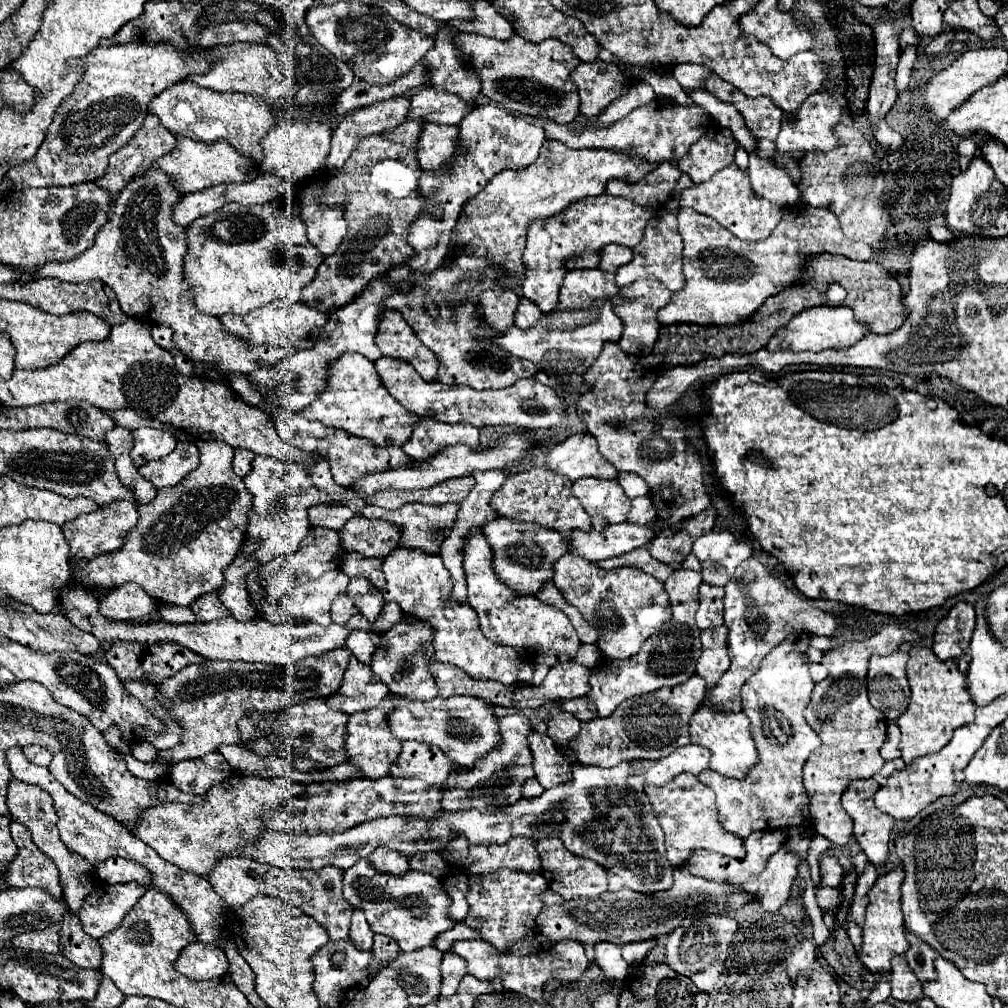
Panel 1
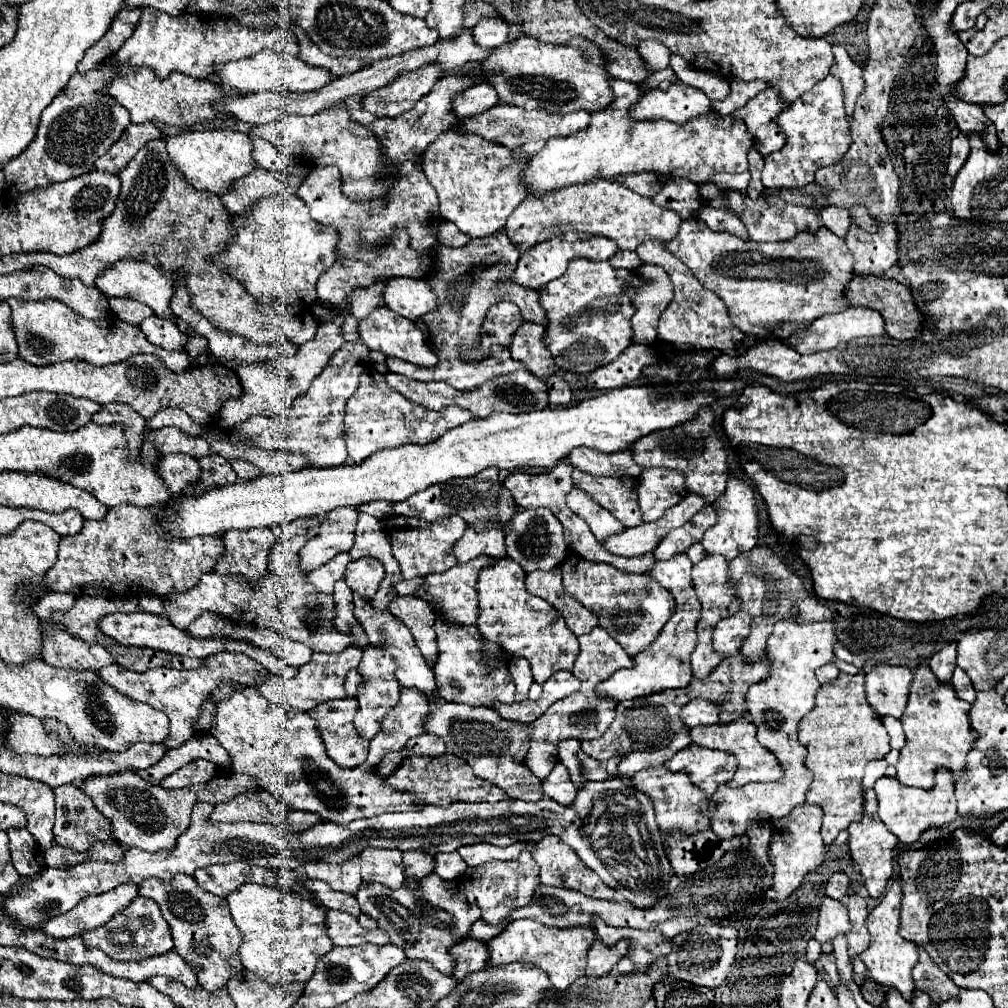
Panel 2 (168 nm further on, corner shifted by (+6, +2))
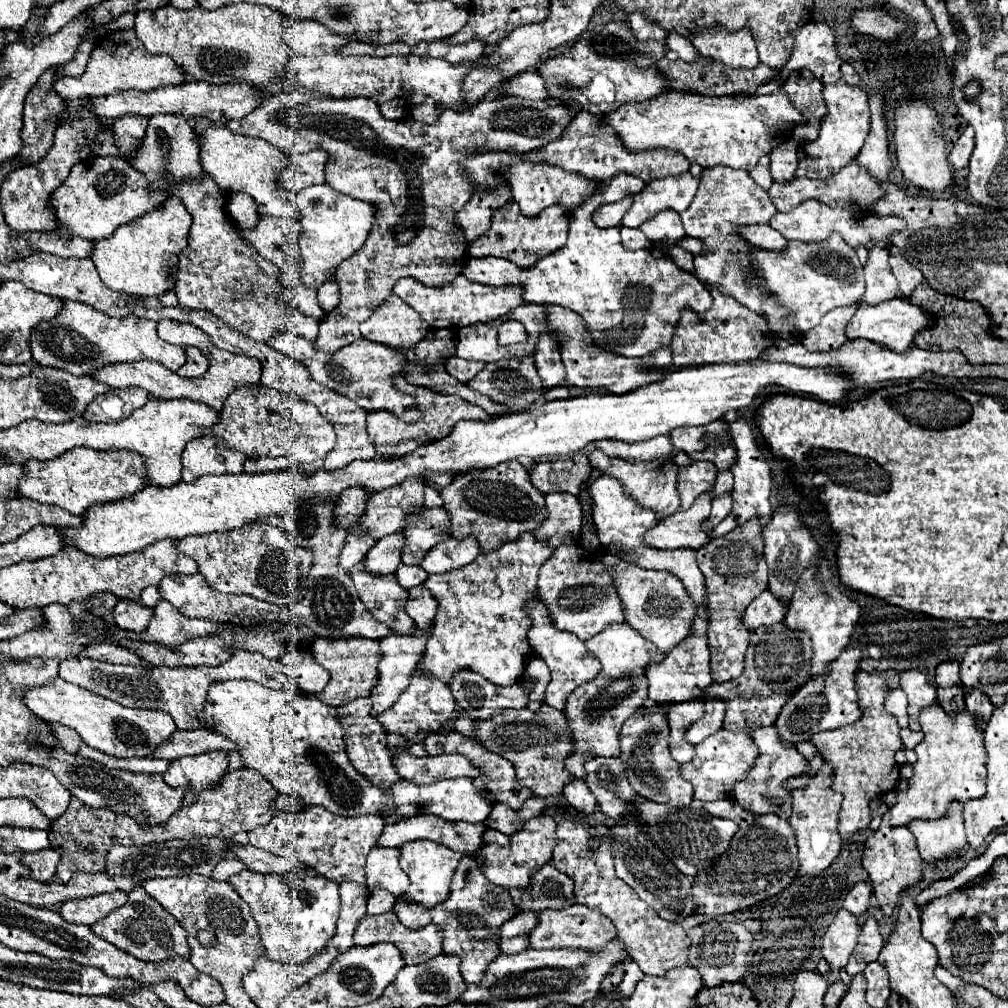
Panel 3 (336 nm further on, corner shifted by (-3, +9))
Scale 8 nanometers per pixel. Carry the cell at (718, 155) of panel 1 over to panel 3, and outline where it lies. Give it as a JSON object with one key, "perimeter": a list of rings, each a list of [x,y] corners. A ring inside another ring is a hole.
{"perimeter":[[[778,89],[770,95],[726,95],[708,97],[694,91],[666,91],[656,99],[627,104],[604,117],[622,139],[628,151],[646,151],[652,147],[676,149],[690,163],[702,167],[726,165],[752,171],[760,157],[792,137],[794,127],[806,125],[804,115],[792,105],[788,95]]]}

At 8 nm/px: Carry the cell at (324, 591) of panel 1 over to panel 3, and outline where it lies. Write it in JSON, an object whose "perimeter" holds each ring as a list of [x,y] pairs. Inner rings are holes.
{"perimeter":[[[348,535],[346,537],[346,545],[342,549],[342,555],[340,555],[340,567],[342,569],[350,569],[354,567],[356,563],[360,563],[366,553],[378,543],[378,539],[370,537],[370,535]]]}

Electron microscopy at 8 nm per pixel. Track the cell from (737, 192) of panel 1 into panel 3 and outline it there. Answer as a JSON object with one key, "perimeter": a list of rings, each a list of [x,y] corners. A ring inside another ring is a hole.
{"perimeter":[[[808,199],[804,203],[800,203],[798,207],[794,207],[788,213],[776,213],[772,217],[770,223],[772,229],[780,231],[788,241],[802,241],[802,243],[816,243],[816,241],[824,241],[828,239],[834,231],[838,231],[842,235],[842,239],[852,247],[884,247],[884,249],[894,249],[892,245],[892,235],[896,231],[904,231],[906,229],[906,221],[902,217],[896,215],[888,215],[888,217],[880,217],[874,213],[856,213],[856,211],[848,211],[848,209],[832,209],[816,199]]]}

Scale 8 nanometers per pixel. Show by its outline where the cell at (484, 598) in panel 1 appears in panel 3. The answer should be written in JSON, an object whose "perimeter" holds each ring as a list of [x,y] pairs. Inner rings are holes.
{"perimeter":[[[534,597],[532,601],[526,603],[526,611],[530,613],[532,617],[532,629],[528,631],[528,641],[530,641],[530,647],[544,659],[544,663],[548,665],[550,669],[550,685],[546,689],[546,705],[554,707],[554,709],[560,709],[564,711],[564,705],[566,705],[566,699],[568,695],[578,689],[580,685],[592,681],[598,673],[600,673],[600,661],[592,655],[590,659],[590,653],[586,649],[586,645],[576,639],[574,635],[570,633],[564,633],[564,631],[558,631],[556,627],[552,627],[552,621],[550,621],[550,615],[548,615],[548,609],[542,605],[542,601],[538,597]]]}

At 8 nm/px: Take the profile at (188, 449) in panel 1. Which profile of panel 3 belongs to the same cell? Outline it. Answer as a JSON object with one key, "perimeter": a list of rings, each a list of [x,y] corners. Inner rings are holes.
{"perimeter":[[[200,437],[190,441],[182,453],[182,479],[196,481],[200,475],[242,473],[248,455],[230,451],[220,437]]]}

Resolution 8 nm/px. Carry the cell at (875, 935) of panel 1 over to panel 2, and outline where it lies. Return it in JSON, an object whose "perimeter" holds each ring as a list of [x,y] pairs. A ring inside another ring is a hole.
{"perimeter":[[[899,880],[891,884],[887,892],[883,892],[879,904],[867,916],[867,928],[871,934],[871,944],[865,952],[861,952],[861,960],[867,966],[867,974],[871,980],[897,988],[905,998],[911,998],[915,986],[911,978],[911,968],[917,964],[917,946],[899,936],[899,902],[901,902],[901,886]]]}

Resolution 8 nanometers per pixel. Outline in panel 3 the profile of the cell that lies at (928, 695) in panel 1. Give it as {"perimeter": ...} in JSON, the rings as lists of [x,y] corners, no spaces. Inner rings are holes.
{"perimeter":[[[932,705],[920,713],[920,725],[924,731],[924,741],[916,745],[918,761],[914,763],[914,777],[908,783],[904,793],[896,793],[896,803],[890,809],[890,825],[900,827],[908,825],[912,819],[940,819],[948,813],[950,803],[966,803],[970,799],[978,799],[986,793],[986,771],[984,771],[984,733],[976,727],[974,717],[968,711],[960,711],[960,715],[948,715],[940,711],[940,705]]]}

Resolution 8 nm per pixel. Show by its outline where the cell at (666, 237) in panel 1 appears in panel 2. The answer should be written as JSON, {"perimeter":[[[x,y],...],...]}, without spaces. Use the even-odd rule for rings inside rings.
{"perimeter":[[[657,238],[655,240],[647,240],[635,252],[637,252],[641,264],[661,266],[669,274],[669,278],[673,282],[675,296],[669,302],[669,310],[665,310],[661,314],[659,328],[657,328],[661,340],[671,342],[679,350],[719,348],[723,352],[729,352],[731,356],[741,356],[745,352],[745,348],[747,348],[743,344],[745,334],[741,334],[741,330],[735,330],[735,326],[733,326],[733,322],[731,322],[731,318],[727,314],[727,308],[723,306],[721,298],[717,298],[713,292],[703,288],[703,284],[691,274],[691,270],[665,248],[663,240],[657,240]]]}

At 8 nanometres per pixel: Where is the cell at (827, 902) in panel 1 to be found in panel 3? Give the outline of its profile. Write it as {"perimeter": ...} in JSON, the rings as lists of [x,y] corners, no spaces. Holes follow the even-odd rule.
{"perimeter":[[[840,909],[832,925],[828,927],[824,935],[824,945],[822,945],[822,957],[830,965],[830,977],[828,977],[830,983],[836,983],[840,979],[838,973],[840,969],[846,967],[848,957],[858,943],[858,933],[860,933],[858,921],[852,919],[848,911]]]}

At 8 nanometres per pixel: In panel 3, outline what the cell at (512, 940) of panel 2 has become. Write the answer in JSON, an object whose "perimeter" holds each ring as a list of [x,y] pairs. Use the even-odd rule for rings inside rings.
{"perimeter":[[[572,905],[566,907],[564,911],[554,911],[546,909],[540,913],[540,923],[538,927],[530,933],[530,947],[532,949],[590,949],[594,951],[596,947],[604,947],[608,939],[616,937],[616,927],[606,915],[602,915],[596,909],[588,909],[584,905]]]}

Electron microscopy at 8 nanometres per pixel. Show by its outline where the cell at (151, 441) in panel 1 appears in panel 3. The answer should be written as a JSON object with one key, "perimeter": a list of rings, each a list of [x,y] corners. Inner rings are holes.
{"perimeter":[[[240,387],[224,403],[222,417],[212,429],[212,435],[222,437],[234,451],[244,451],[248,457],[286,457],[302,465],[322,461],[336,443],[332,425],[320,415],[320,411],[302,401],[298,395],[276,391],[270,387],[246,389]]]}

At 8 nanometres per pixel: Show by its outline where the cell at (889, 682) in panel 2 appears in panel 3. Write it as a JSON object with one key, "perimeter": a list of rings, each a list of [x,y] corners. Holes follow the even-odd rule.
{"perimeter":[[[902,671],[900,673],[900,685],[904,693],[908,695],[908,713],[910,713],[910,729],[920,731],[918,715],[924,707],[930,707],[936,703],[936,691],[934,687],[926,681],[926,675],[922,671]]]}

